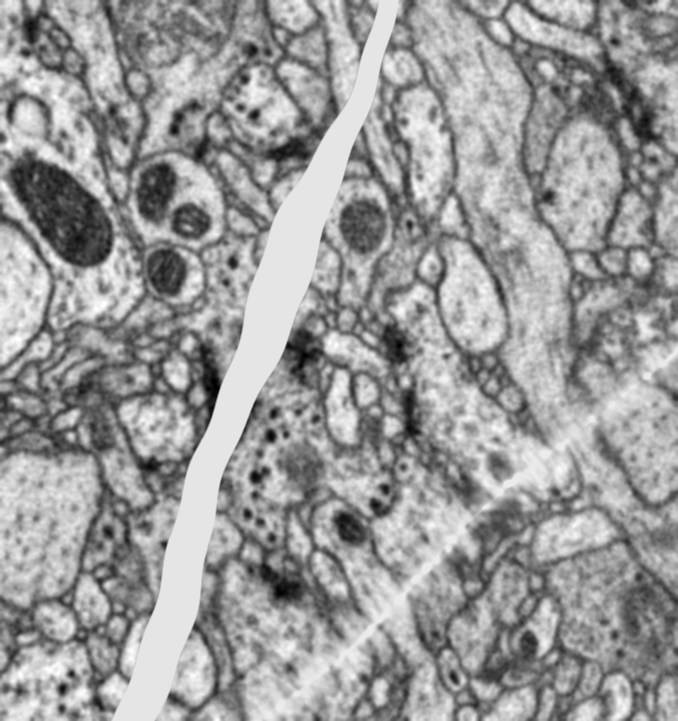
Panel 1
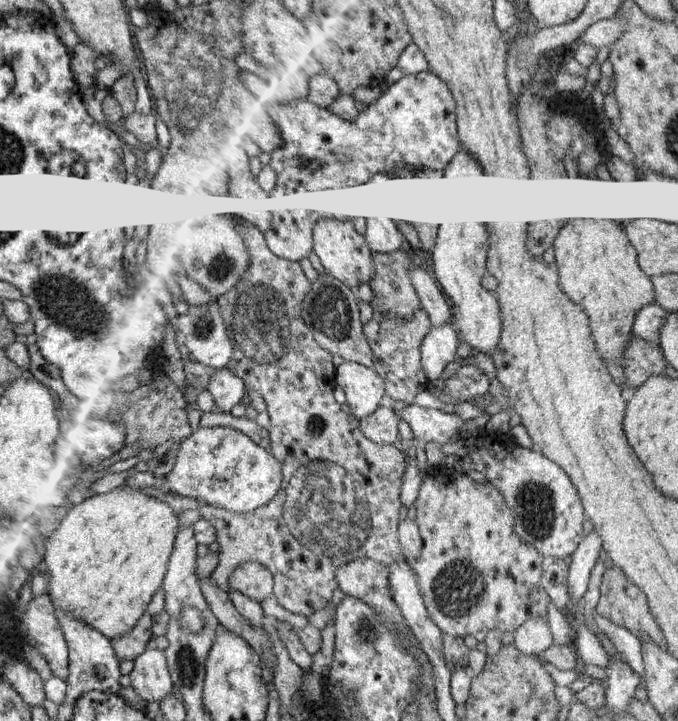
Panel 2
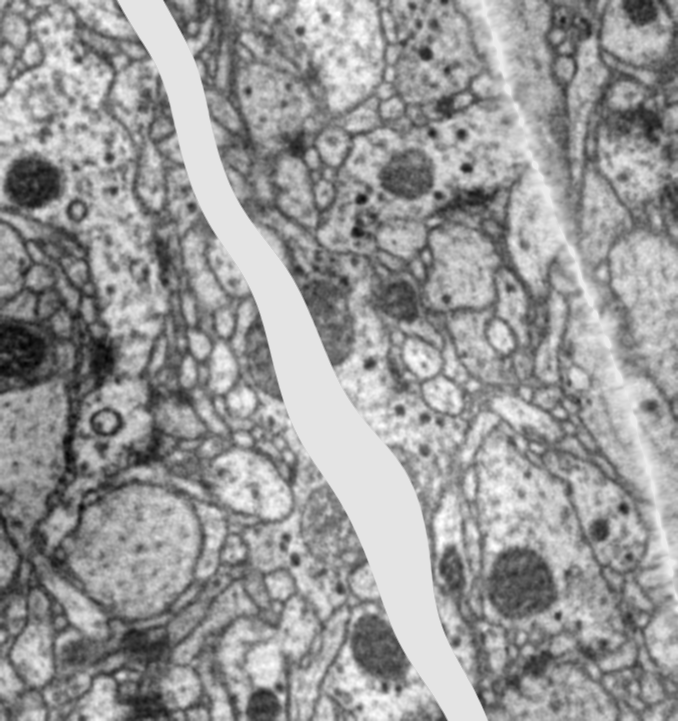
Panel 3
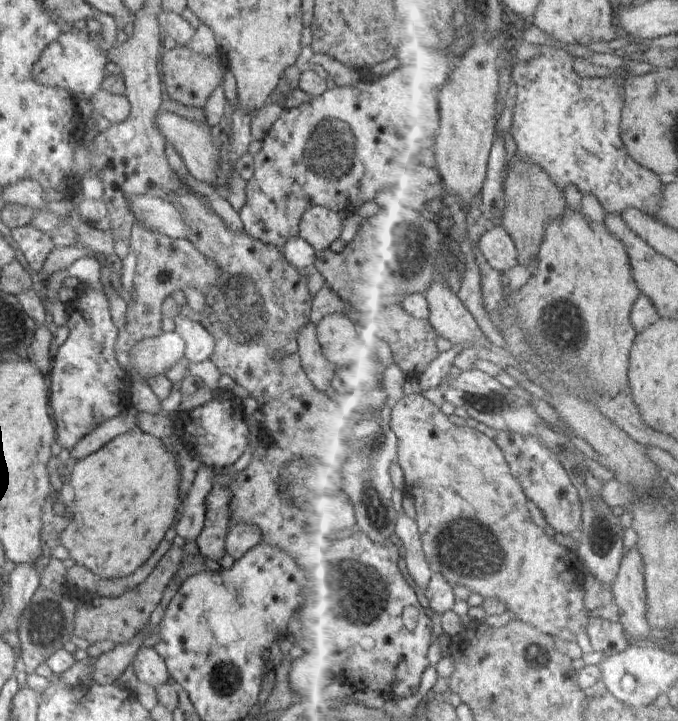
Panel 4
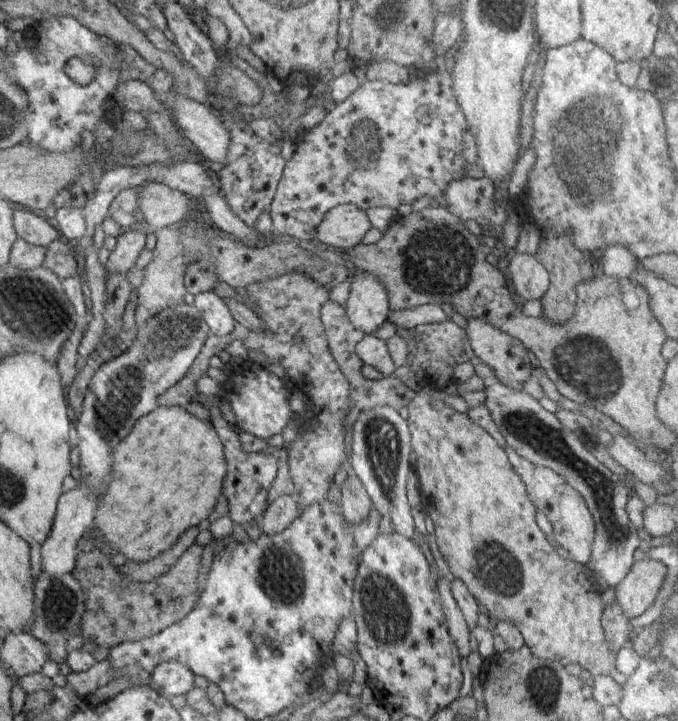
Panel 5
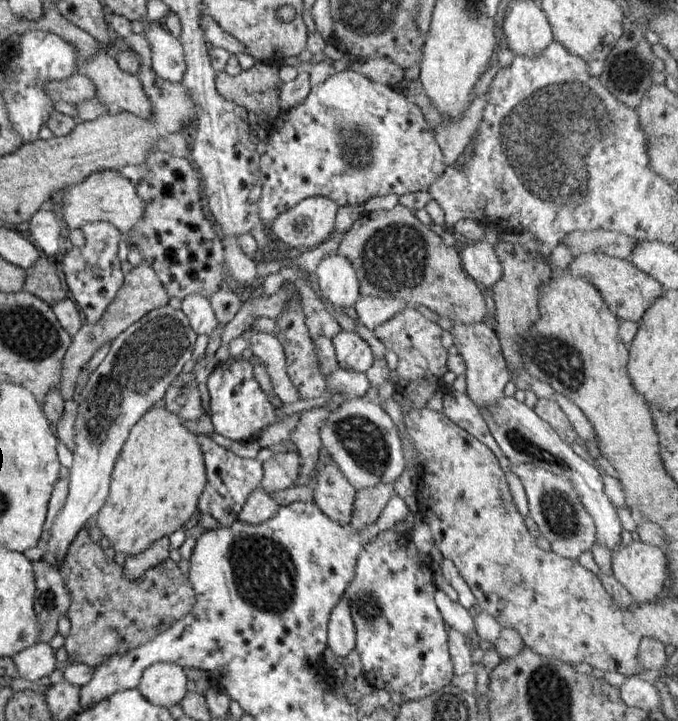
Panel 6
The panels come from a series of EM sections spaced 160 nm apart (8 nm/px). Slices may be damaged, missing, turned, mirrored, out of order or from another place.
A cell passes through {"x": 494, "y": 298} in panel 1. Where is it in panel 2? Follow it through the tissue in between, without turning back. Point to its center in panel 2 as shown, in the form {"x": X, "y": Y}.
{"x": 461, "y": 251}

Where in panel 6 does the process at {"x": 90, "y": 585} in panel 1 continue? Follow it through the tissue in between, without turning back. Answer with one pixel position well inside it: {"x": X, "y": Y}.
{"x": 164, "y": 683}

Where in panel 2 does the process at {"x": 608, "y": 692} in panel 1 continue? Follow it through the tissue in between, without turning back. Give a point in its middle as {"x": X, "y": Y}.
{"x": 621, "y": 681}

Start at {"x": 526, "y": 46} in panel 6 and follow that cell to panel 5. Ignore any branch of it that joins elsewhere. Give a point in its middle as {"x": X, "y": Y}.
{"x": 558, "y": 19}

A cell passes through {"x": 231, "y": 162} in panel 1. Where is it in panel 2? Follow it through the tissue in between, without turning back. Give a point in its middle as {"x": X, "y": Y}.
{"x": 245, "y": 190}

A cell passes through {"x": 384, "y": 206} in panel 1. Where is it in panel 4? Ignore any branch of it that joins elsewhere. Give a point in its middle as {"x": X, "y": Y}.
{"x": 320, "y": 227}

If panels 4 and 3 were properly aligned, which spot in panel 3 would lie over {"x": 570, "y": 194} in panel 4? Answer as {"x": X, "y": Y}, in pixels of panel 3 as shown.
{"x": 640, "y": 232}

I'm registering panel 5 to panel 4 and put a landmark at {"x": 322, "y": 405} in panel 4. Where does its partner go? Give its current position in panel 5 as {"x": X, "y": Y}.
{"x": 343, "y": 383}

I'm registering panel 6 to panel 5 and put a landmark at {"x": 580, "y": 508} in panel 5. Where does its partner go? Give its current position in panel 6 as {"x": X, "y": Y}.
{"x": 562, "y": 499}

